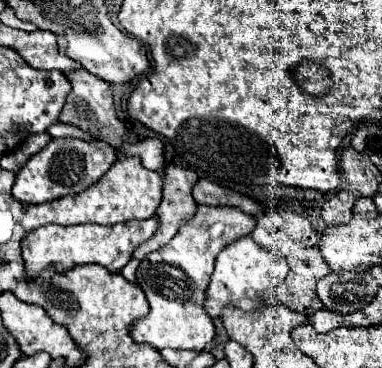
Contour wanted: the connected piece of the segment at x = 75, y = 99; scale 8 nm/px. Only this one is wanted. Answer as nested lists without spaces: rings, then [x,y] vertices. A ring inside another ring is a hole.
[[[70,71],[70,73],[66,73],[66,77],[72,83],[72,91],[66,99],[66,111],[62,111],[62,121],[78,125],[80,129],[88,131],[90,135],[94,135],[94,137],[98,137],[98,139],[102,139],[114,147],[122,145],[124,141],[130,141],[128,131],[124,129],[124,125],[114,115],[110,85],[104,79],[88,73],[88,71]]]

